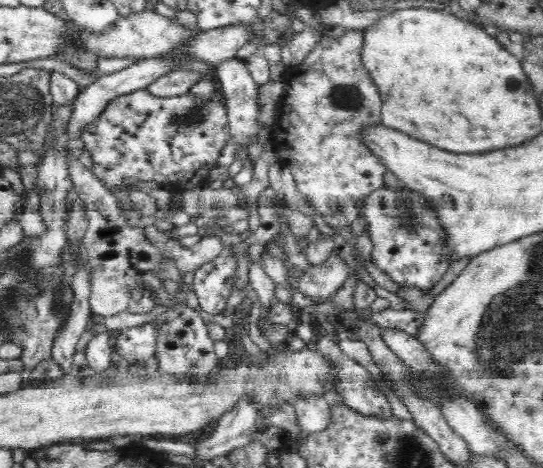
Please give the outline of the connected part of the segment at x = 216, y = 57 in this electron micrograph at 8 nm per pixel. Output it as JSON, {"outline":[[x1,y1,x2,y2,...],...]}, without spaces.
{"outline":[[240,22,204,31,195,41,186,43,186,55,209,64,220,64,253,39,253,25]]}

